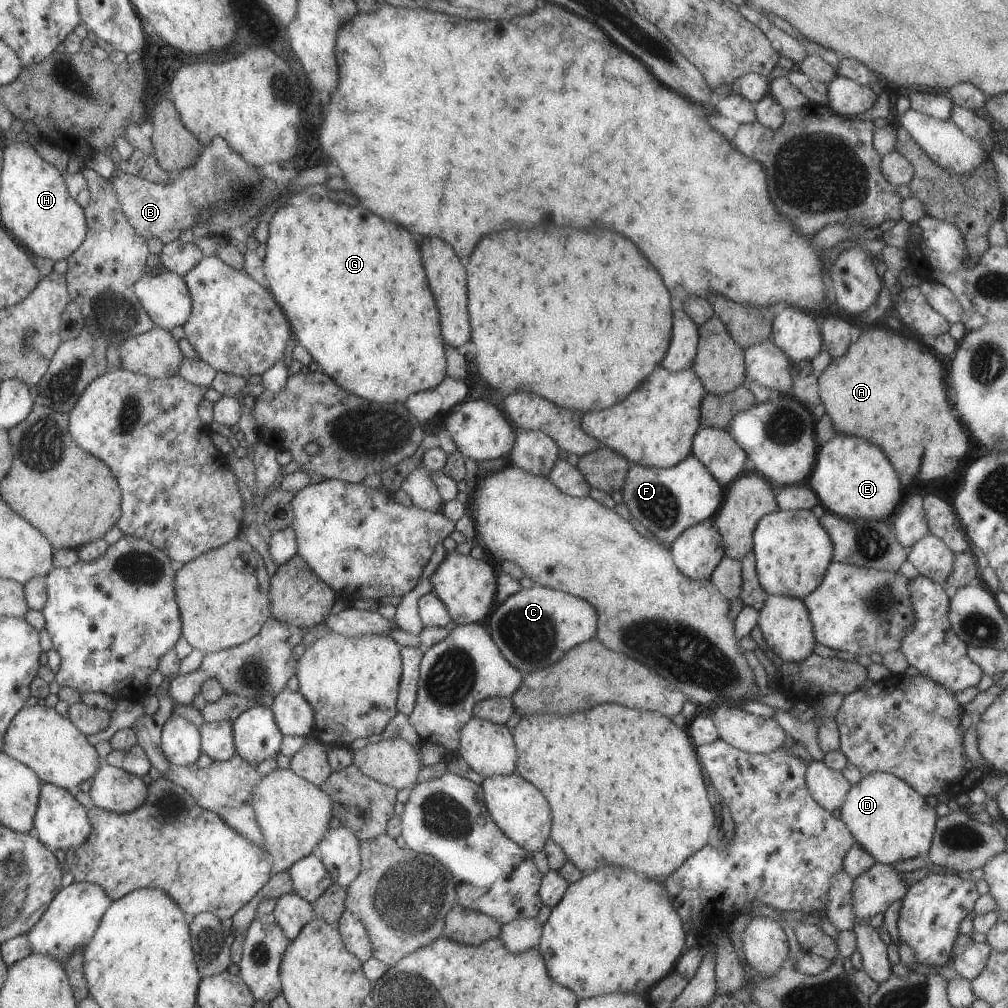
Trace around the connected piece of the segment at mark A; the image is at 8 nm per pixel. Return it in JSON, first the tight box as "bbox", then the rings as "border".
{"bbox":[819,327,970,482],"border":[[[875,327],[858,332],[846,354],[834,357],[819,375],[819,395],[826,414],[830,416],[836,433],[860,436],[880,446],[899,476],[914,476],[922,482],[948,478],[950,472],[958,470],[960,460],[970,450],[970,434],[952,412],[946,396],[942,364],[924,344],[902,336],[897,330]]]}

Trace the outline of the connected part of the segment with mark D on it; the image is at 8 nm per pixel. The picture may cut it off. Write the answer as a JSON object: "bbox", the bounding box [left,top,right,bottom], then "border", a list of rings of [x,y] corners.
{"bbox":[841,772,938,865],"border":[[[874,772],[863,776],[862,780],[852,785],[846,795],[846,800],[841,806],[841,819],[852,832],[855,842],[865,852],[868,852],[876,863],[894,865],[902,860],[911,860],[917,857],[924,857],[931,850],[938,816],[936,808],[930,806],[926,797],[916,792],[910,784],[888,772]]]}

